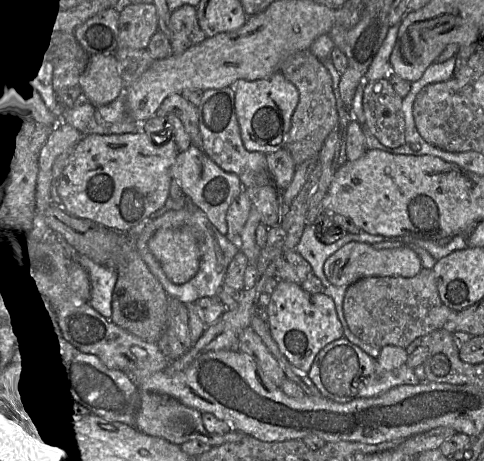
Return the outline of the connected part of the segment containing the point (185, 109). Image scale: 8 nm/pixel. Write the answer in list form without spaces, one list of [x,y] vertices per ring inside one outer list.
[[[174,94],[164,100],[155,116],[162,118],[169,115],[174,115],[181,120],[186,132],[190,136],[192,145],[201,148],[196,106],[190,104],[182,94]]]

